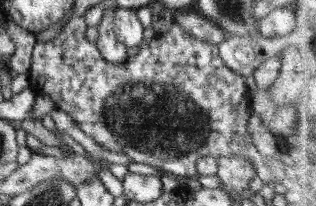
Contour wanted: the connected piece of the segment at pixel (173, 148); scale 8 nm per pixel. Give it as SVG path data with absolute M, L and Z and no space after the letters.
M72 16L59 35L56 35L49 41L34 44L31 66L28 71L29 82L31 87L36 89L36 93L39 95L49 94L49 98L53 100L55 107L60 108L63 112L67 112L74 120L75 124L77 124L79 130L83 131L87 137L91 137L105 150L110 150L111 152L117 152L119 154L127 154L132 162L149 164L149 166L154 166L163 174L174 174L178 178L188 179L197 177L196 162L199 157L211 155L216 159L228 157L229 155L245 157L253 163L257 175L265 182L265 184L273 184L273 179L276 177L276 174L273 171L278 167L278 163L272 161L271 164L271 161L267 161L267 157L263 157L259 154L247 131L246 126L251 112L251 93L249 92L247 85L245 85L245 77L236 71L231 70L223 62L218 51L218 45L195 38L178 24L173 23L167 32L155 36L149 43L143 42L140 45L139 51L133 56L128 57L124 64L113 64L107 62L101 56L100 50L96 47L96 43L89 42L89 39L86 37L87 29L88 26L86 25L83 16Z

